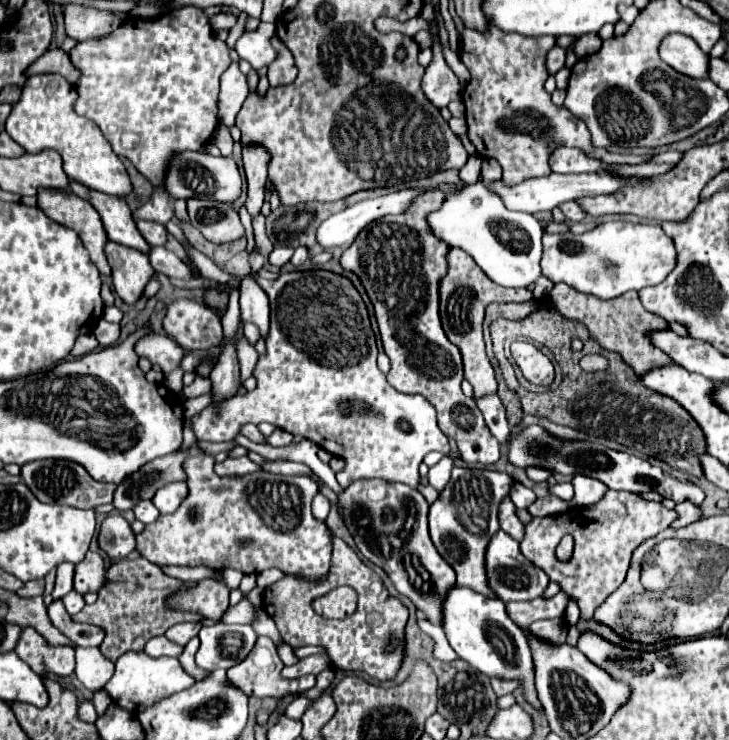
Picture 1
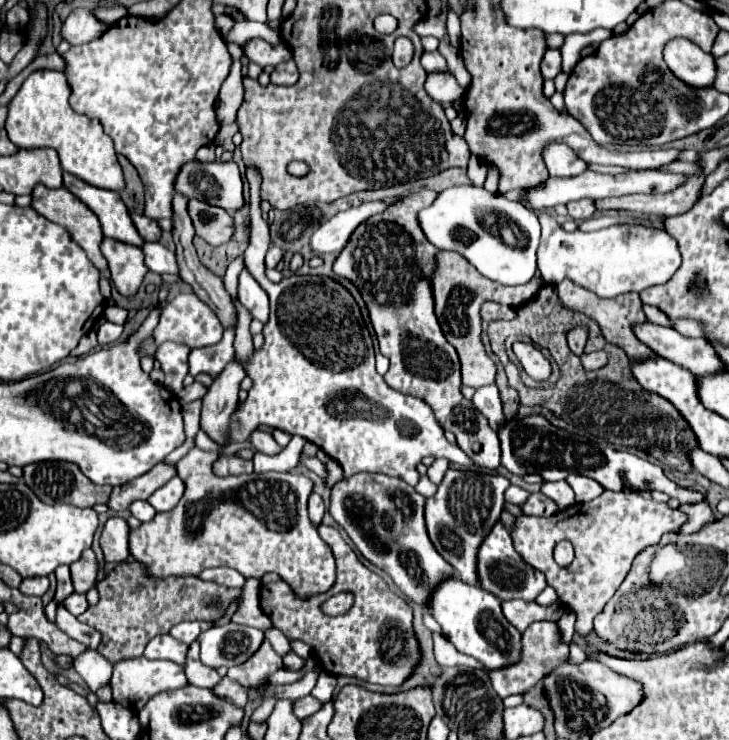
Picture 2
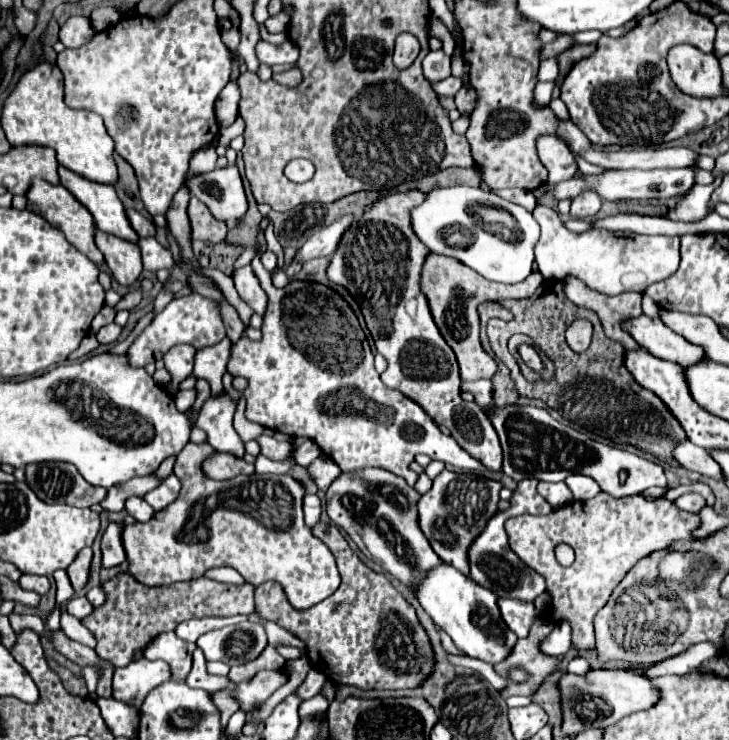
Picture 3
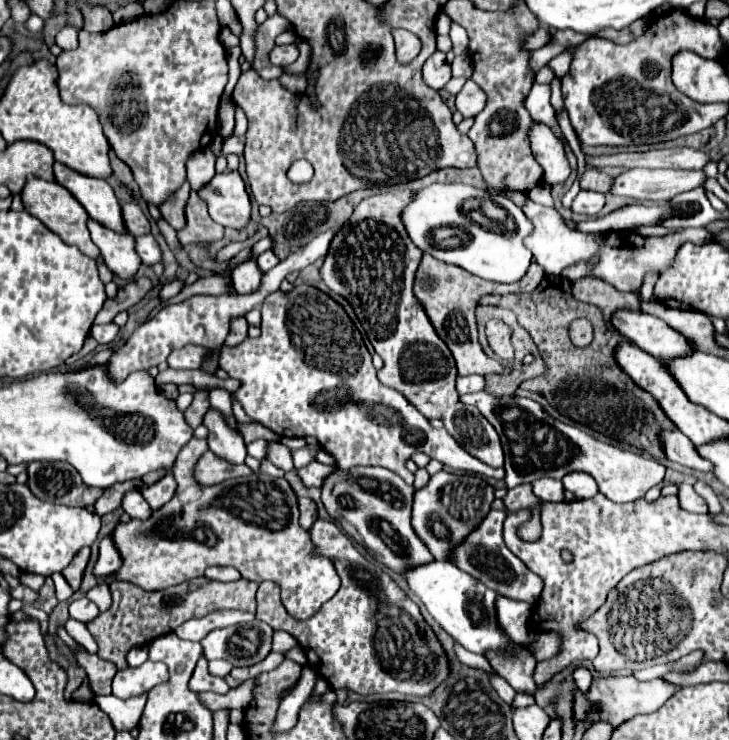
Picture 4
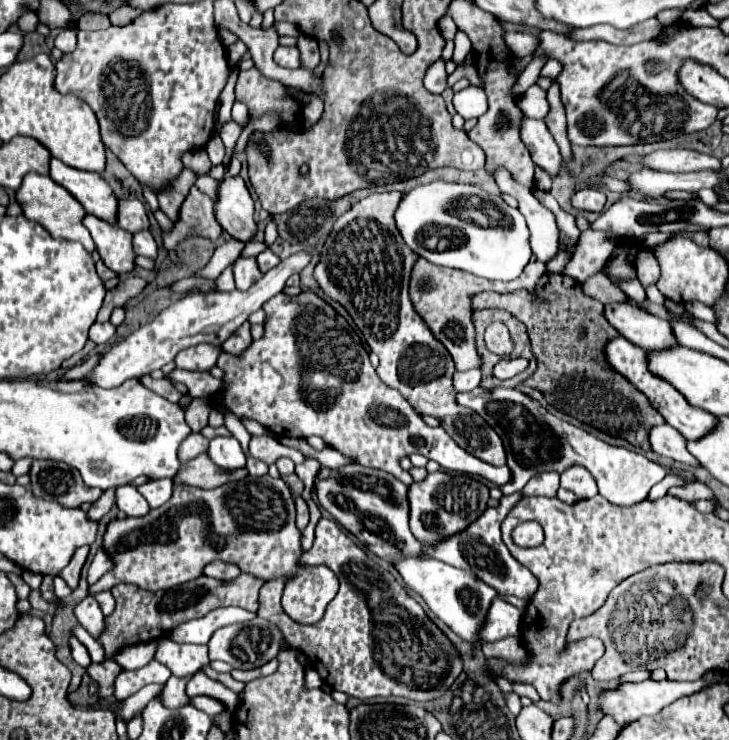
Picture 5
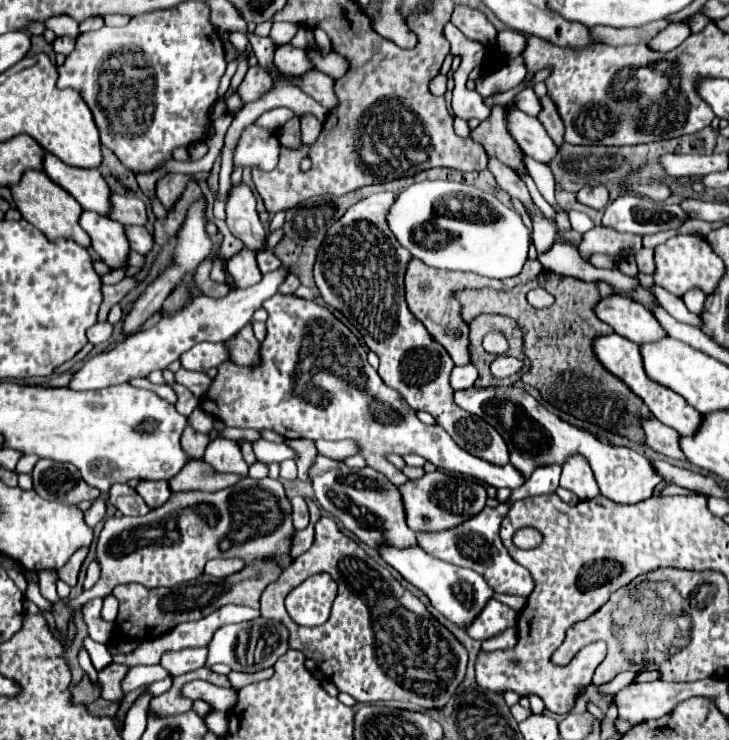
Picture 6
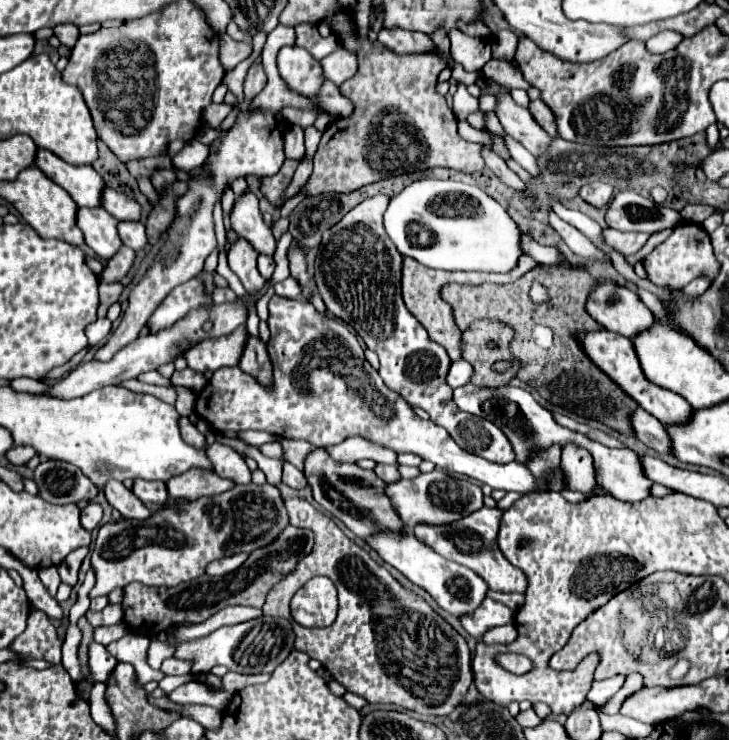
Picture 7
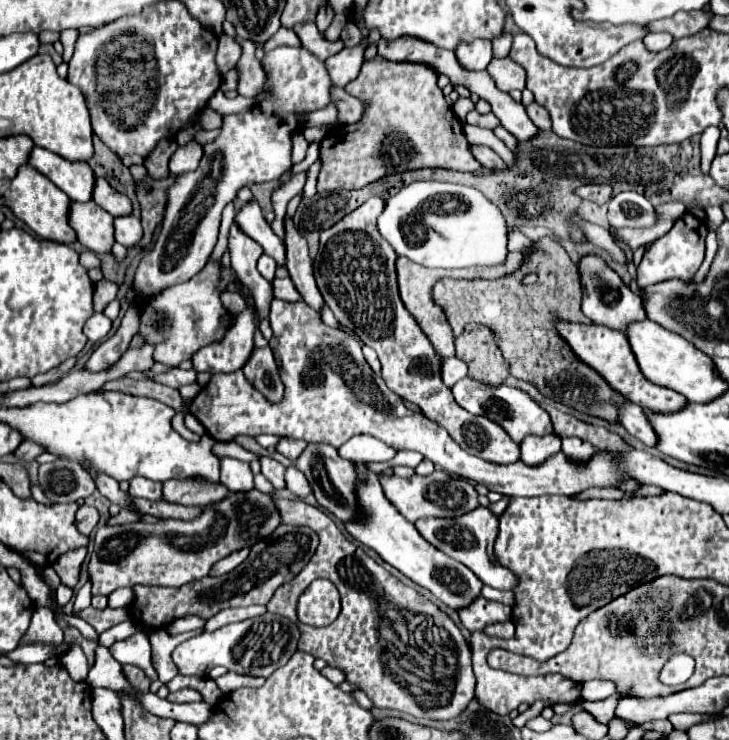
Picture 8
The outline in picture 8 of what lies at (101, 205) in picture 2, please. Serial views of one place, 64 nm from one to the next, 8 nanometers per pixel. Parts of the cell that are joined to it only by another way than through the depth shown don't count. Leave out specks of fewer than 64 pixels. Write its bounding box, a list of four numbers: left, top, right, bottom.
[28,146,96,202]

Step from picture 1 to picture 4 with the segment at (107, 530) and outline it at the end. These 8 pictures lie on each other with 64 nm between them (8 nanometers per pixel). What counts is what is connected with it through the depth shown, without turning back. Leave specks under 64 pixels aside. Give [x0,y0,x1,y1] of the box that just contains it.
[94,534,122,576]

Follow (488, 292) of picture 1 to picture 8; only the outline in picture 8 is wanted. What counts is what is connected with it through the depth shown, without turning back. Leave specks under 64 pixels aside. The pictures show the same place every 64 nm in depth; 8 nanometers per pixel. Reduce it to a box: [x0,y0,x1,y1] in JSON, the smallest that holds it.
[396,248,528,358]

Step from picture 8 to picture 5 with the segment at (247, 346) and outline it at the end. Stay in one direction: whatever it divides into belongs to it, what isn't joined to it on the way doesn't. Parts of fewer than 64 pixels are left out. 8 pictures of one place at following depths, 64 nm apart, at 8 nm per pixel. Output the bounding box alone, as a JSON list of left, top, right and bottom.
[174,344,220,370]

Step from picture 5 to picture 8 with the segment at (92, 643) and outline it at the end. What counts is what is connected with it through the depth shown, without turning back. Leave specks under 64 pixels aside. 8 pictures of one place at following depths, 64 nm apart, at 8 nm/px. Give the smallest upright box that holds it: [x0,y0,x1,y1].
[86,646,130,692]

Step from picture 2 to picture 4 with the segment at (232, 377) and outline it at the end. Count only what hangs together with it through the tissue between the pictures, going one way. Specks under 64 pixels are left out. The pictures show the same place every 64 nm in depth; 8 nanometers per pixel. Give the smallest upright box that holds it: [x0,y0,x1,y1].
[202,408,246,464]

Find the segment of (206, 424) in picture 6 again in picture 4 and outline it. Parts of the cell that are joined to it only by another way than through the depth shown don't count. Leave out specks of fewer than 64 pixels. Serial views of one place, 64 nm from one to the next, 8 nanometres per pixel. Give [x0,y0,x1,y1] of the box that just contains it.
[184,388,210,428]

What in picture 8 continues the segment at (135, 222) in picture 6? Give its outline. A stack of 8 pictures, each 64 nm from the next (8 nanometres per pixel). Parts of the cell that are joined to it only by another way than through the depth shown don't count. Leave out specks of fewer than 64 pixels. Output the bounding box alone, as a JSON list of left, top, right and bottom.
[94,178,132,218]

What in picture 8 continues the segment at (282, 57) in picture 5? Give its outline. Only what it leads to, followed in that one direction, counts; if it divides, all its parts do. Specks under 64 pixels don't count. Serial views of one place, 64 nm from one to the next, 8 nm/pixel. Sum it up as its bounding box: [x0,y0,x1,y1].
[84,46,330,370]

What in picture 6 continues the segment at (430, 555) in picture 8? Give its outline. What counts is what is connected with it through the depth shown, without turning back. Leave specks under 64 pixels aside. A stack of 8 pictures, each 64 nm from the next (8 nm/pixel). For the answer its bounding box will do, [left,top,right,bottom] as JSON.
[378,546,494,630]

